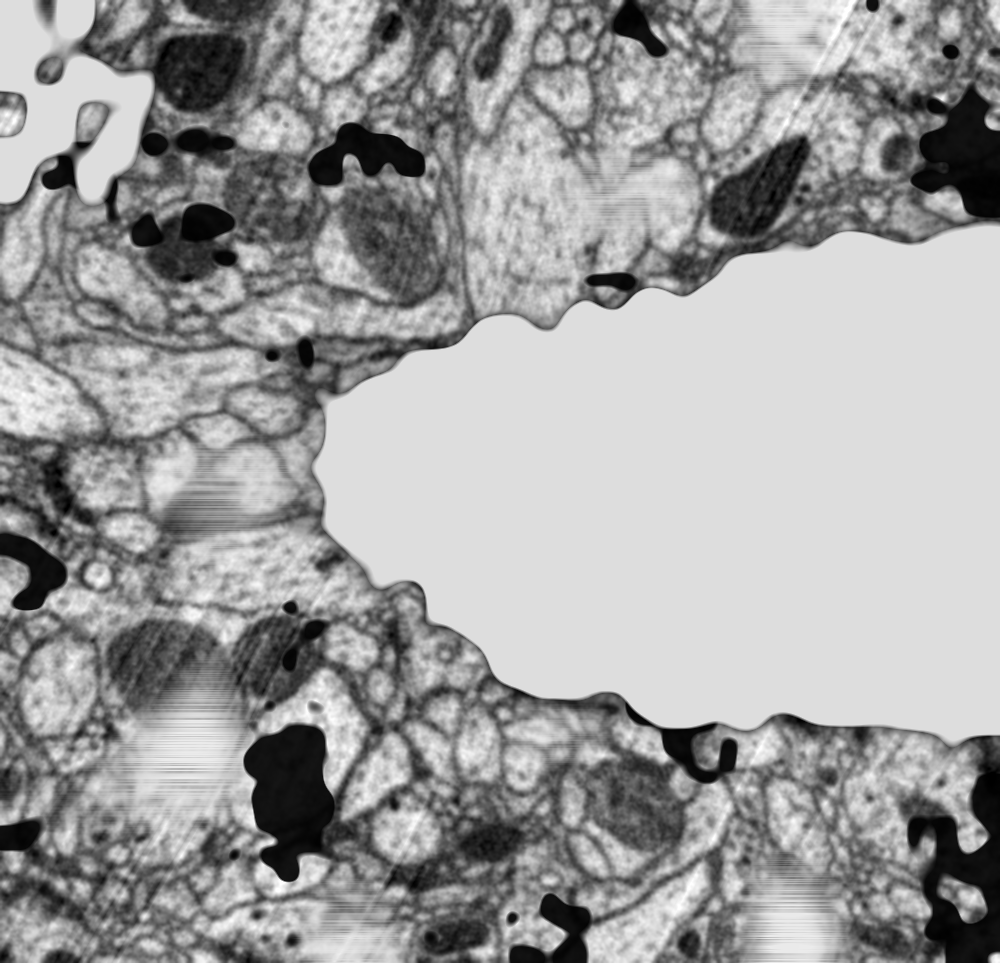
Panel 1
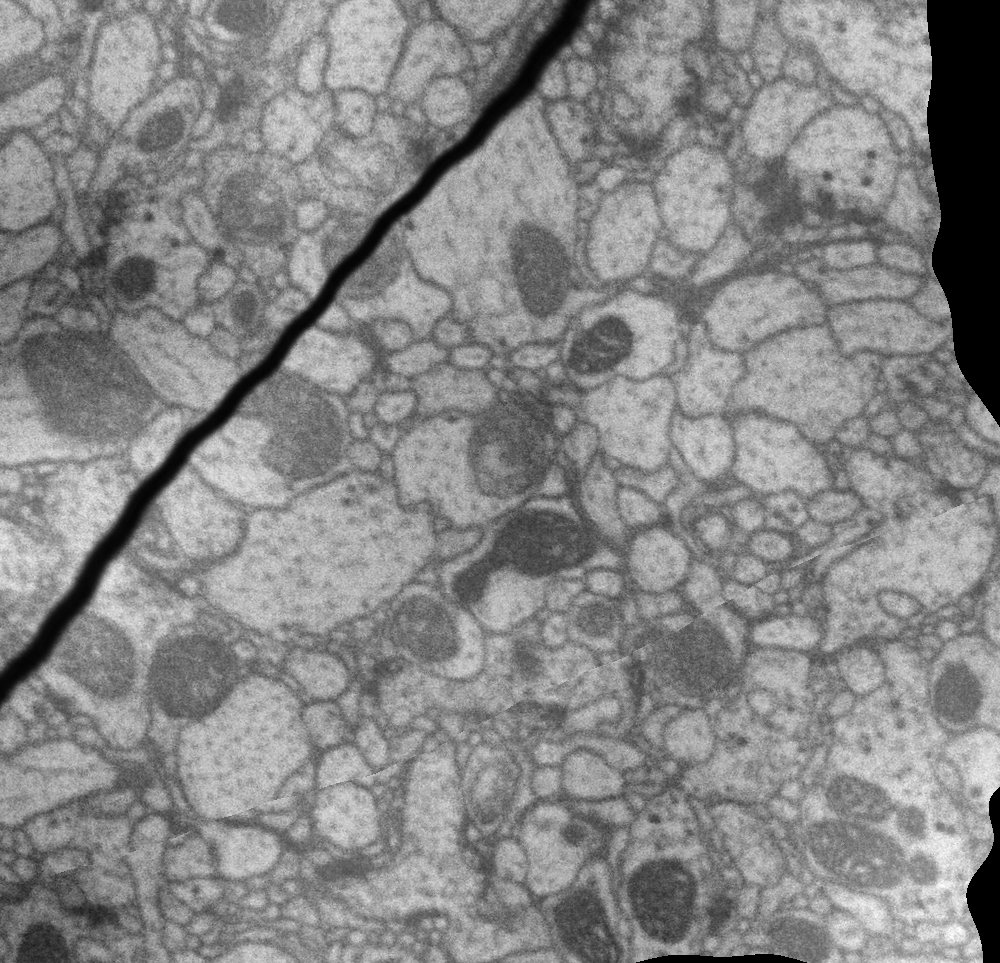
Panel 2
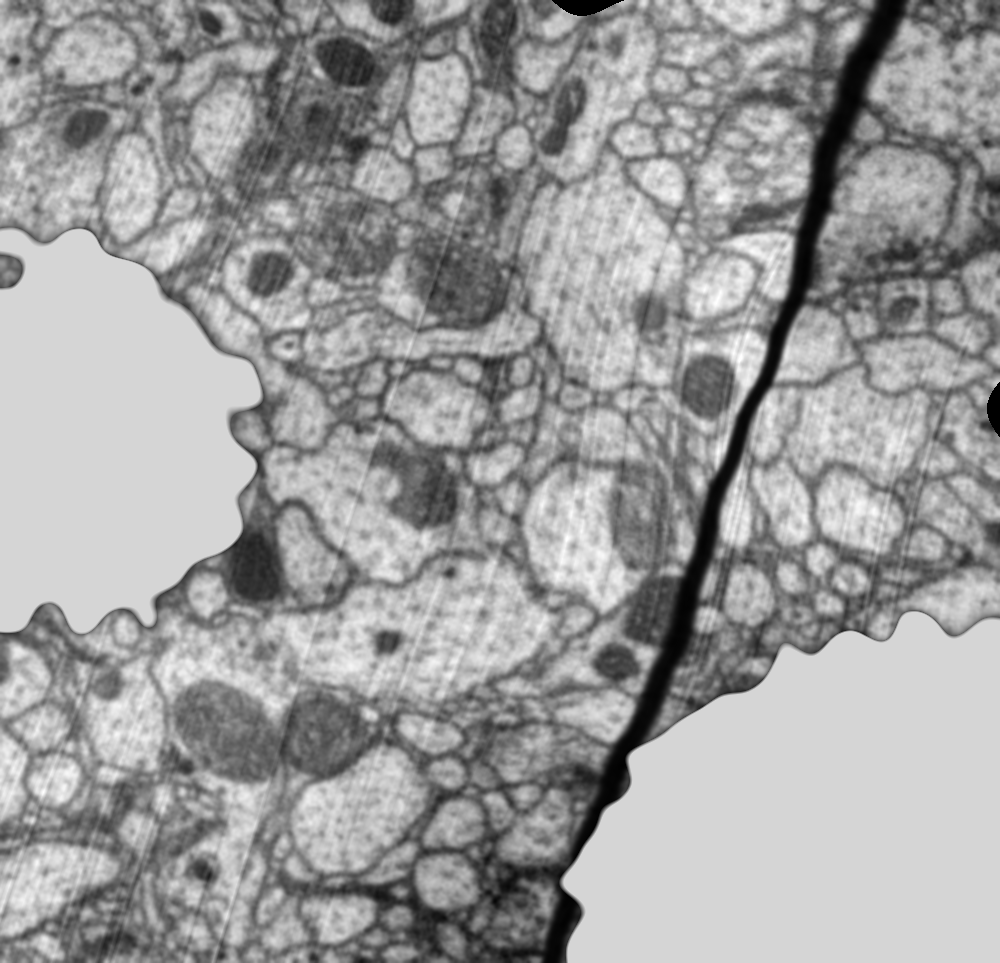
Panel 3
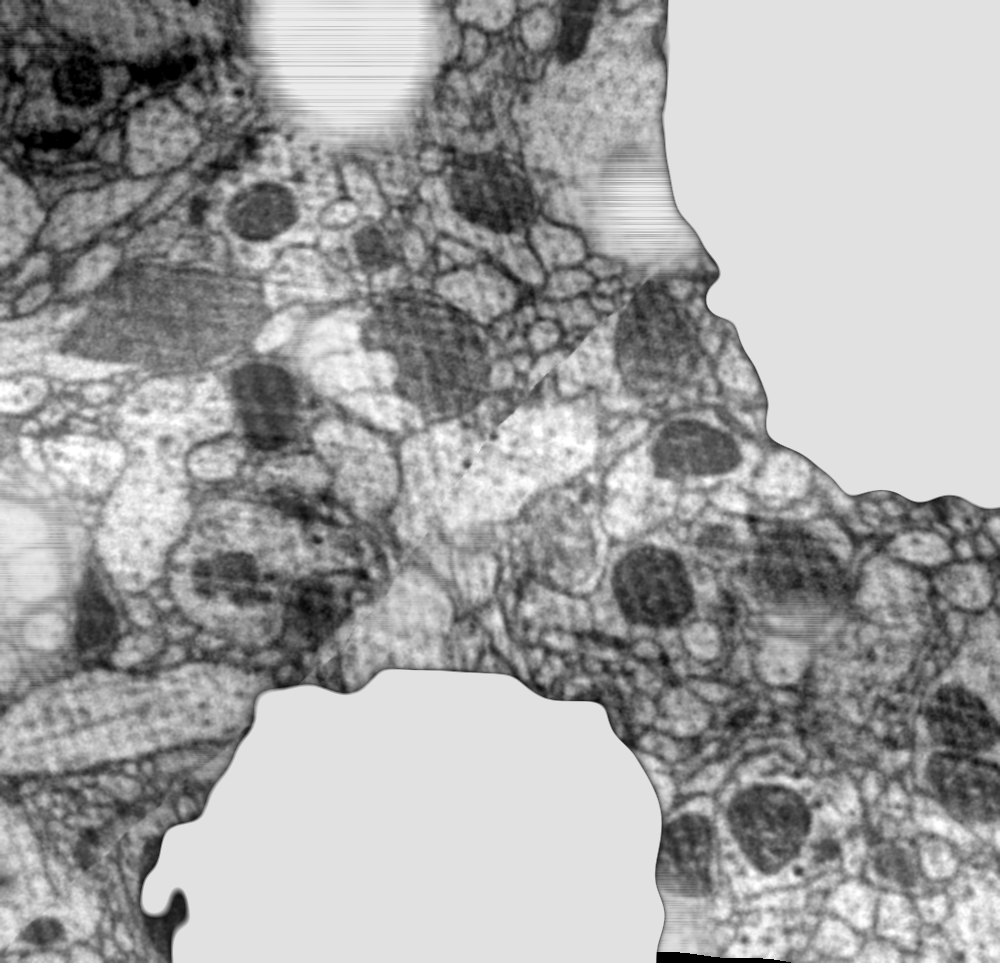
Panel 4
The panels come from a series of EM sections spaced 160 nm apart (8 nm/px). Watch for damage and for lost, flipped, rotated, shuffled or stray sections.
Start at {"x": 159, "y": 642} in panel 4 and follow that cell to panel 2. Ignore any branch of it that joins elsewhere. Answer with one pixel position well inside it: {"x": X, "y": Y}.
{"x": 2, "y": 737}

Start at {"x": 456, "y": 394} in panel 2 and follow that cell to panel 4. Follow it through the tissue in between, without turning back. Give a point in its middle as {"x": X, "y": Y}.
{"x": 579, "y": 312}

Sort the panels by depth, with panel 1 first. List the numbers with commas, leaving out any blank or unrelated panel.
1, 3, 2, 4

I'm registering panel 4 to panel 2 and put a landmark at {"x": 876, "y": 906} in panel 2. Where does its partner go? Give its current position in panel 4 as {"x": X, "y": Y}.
{"x": 977, "y": 841}

